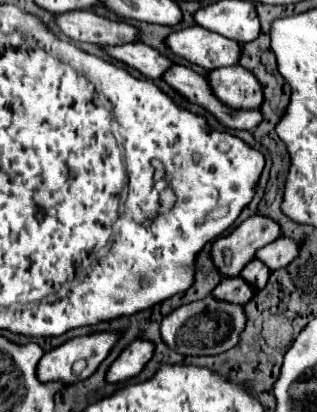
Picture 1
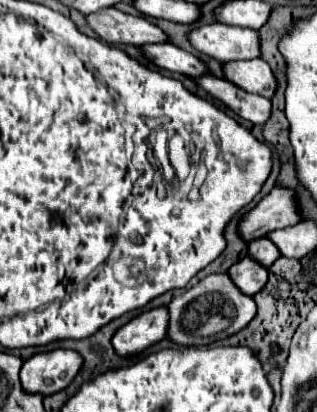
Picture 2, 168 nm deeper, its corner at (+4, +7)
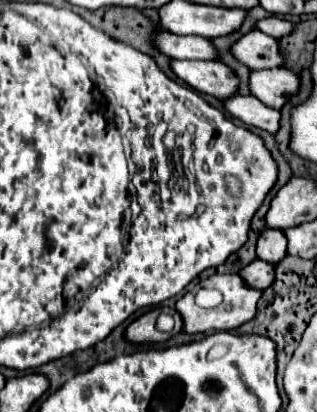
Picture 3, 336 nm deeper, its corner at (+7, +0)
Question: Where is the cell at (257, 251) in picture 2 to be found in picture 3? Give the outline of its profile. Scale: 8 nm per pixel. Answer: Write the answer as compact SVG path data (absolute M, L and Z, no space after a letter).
M267 228L257 240L257 256L271 264L281 262L287 256L287 238L279 228Z

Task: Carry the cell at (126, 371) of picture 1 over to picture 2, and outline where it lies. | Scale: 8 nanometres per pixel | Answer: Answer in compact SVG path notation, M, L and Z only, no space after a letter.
M158 307L134 317L114 337L112 345L120 357L134 357L146 351L150 345L162 341L168 329L168 311Z

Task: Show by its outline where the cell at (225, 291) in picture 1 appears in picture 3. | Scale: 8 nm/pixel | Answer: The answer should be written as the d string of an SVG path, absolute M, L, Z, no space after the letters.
M257 258L249 266L245 266L239 274L249 286L253 286L257 290L265 290L275 280L275 266Z

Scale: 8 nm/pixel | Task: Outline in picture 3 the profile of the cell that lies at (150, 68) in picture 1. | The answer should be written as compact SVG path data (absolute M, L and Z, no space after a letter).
M171 60L173 72L187 82L197 92L215 96L219 100L227 100L237 94L239 78L237 74L219 60L191 62L191 60Z

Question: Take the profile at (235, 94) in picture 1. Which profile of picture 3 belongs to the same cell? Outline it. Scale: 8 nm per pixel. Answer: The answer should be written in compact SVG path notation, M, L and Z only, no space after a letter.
M271 68L271 70L255 70L249 80L251 94L257 96L263 104L281 110L287 100L299 92L301 78L289 68Z

